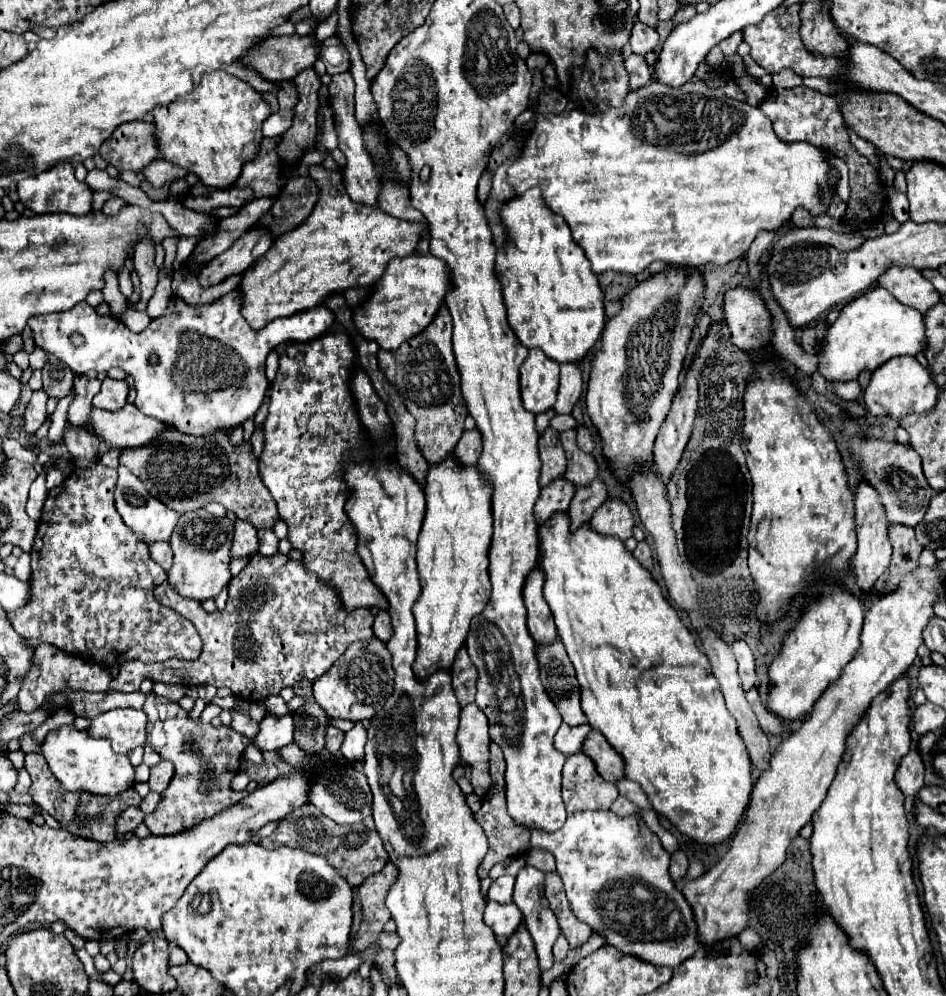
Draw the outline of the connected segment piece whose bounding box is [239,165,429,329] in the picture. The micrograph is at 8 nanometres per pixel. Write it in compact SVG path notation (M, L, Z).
M309 165L309 175L321 187L321 197L313 213L303 225L279 235L271 249L245 271L239 285L245 297L243 317L253 329L261 329L275 317L287 317L321 305L329 293L373 285L391 259L413 255L423 233L429 229L429 223L395 219L379 207L351 201L343 189L339 171Z

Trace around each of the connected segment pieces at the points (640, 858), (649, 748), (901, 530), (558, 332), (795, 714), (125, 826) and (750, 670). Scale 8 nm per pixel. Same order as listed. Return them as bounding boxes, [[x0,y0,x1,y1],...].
[[531,811,729,967],[537,511,753,843],[889,525,921,579],[495,186,605,363],[767,587,863,719],[115,807,143,835],[731,639,757,691]]

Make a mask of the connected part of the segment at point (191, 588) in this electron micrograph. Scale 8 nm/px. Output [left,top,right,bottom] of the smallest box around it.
[167,509,233,601]

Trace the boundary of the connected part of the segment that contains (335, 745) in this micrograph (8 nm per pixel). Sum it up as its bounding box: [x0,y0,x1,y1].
[325,725,343,755]

